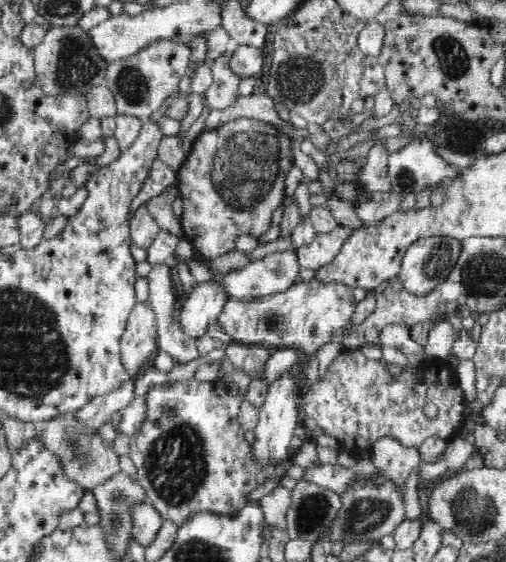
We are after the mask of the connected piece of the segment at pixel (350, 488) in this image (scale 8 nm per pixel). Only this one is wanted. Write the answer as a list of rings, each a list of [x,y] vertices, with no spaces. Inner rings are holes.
[[[375,472],[370,476],[355,476],[348,486],[338,494],[341,497],[341,509],[337,511],[335,517],[331,520],[329,527],[329,541],[337,543],[341,541],[343,545],[347,545],[349,541],[355,543],[373,543],[378,541],[385,535],[393,535],[394,529],[405,519],[405,497],[404,487],[396,484],[389,476],[384,476],[380,472]]]

